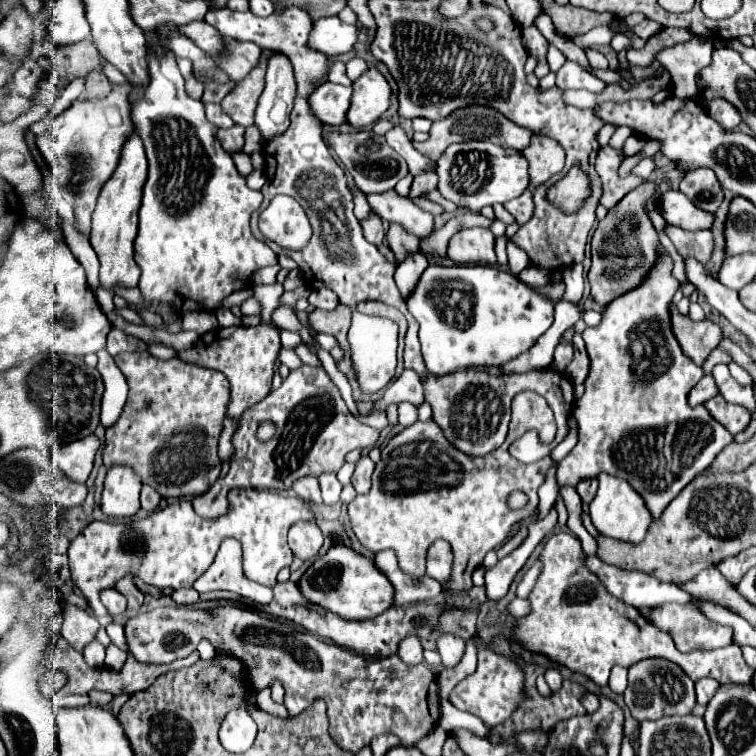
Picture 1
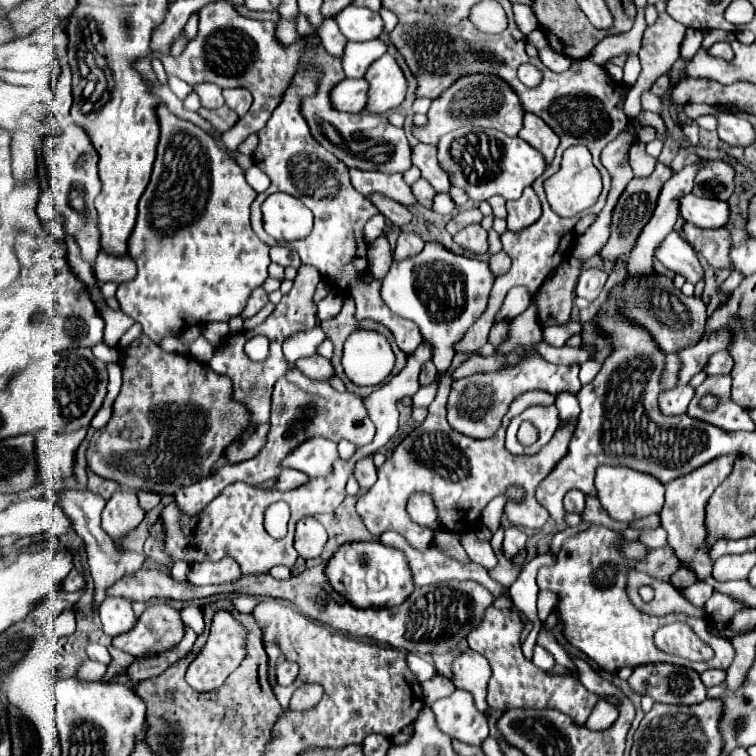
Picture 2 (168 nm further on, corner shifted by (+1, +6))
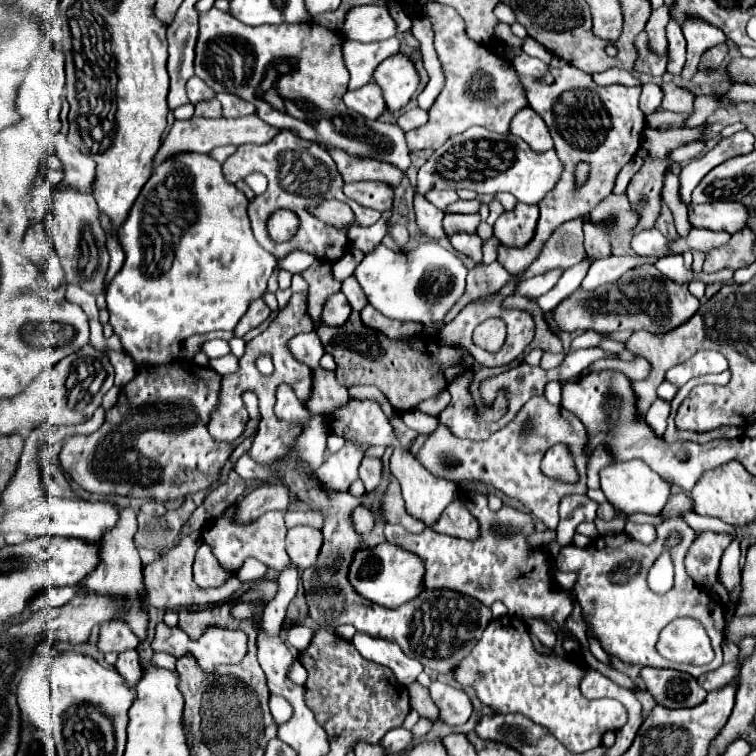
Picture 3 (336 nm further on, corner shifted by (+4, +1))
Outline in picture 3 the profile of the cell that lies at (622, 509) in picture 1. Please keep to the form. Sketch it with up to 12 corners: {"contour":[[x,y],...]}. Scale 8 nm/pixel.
{"contour":[[643,461],[601,469],[601,491],[625,515],[659,515],[671,495]]}

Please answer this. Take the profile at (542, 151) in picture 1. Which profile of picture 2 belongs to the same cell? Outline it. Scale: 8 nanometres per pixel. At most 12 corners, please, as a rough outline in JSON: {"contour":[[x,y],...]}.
{"contour":[[532,112],[518,136],[552,162],[560,138]]}

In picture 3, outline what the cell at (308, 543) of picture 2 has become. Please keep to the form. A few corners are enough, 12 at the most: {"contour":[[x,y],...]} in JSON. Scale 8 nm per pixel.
{"contour":[[313,527],[287,533],[287,553],[299,571],[315,565],[323,535]]}

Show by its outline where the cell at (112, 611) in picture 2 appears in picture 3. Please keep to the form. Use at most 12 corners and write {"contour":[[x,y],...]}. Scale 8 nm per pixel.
{"contour":[[109,619],[99,629],[97,647],[127,651],[139,643],[121,619]]}

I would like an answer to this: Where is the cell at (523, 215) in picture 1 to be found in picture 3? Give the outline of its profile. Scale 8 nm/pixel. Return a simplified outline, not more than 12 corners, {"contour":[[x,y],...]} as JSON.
{"contour":[[517,203],[493,231],[509,247],[531,241],[539,219],[537,205]]}

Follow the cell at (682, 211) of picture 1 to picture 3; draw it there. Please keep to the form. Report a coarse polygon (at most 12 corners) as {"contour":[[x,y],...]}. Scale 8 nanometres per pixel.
{"contour":[[735,201],[691,203],[691,227],[735,233],[749,211]]}

